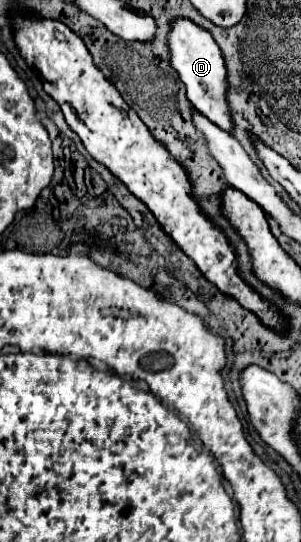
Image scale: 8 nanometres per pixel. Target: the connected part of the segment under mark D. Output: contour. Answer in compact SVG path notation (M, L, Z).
M185 17L171 19L169 33L167 33L167 49L169 49L169 63L179 73L179 79L185 83L187 99L191 101L191 105L207 119L211 119L215 125L219 125L223 131L231 131L231 119L225 103L227 69L225 69L221 49L213 41L211 33L201 25L193 23L191 19Z

